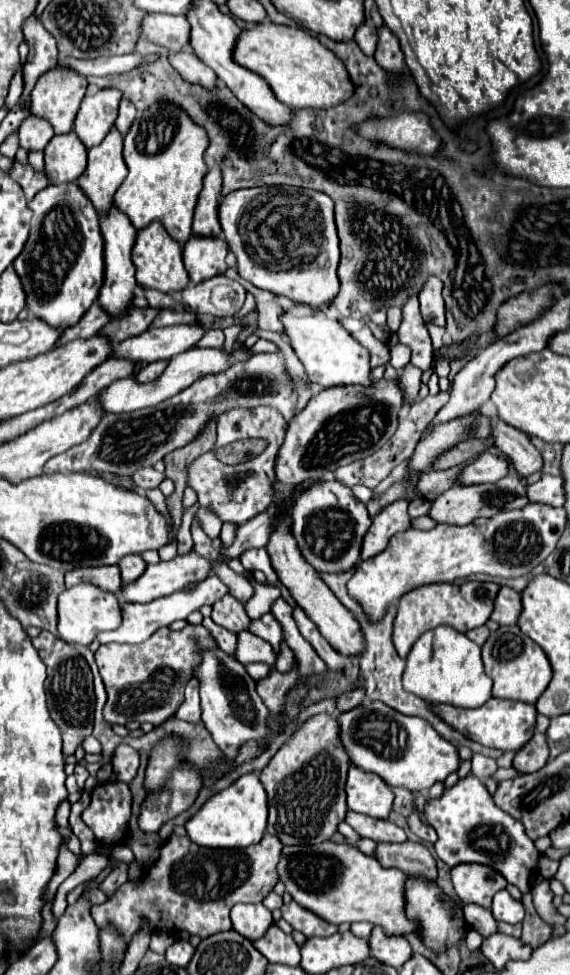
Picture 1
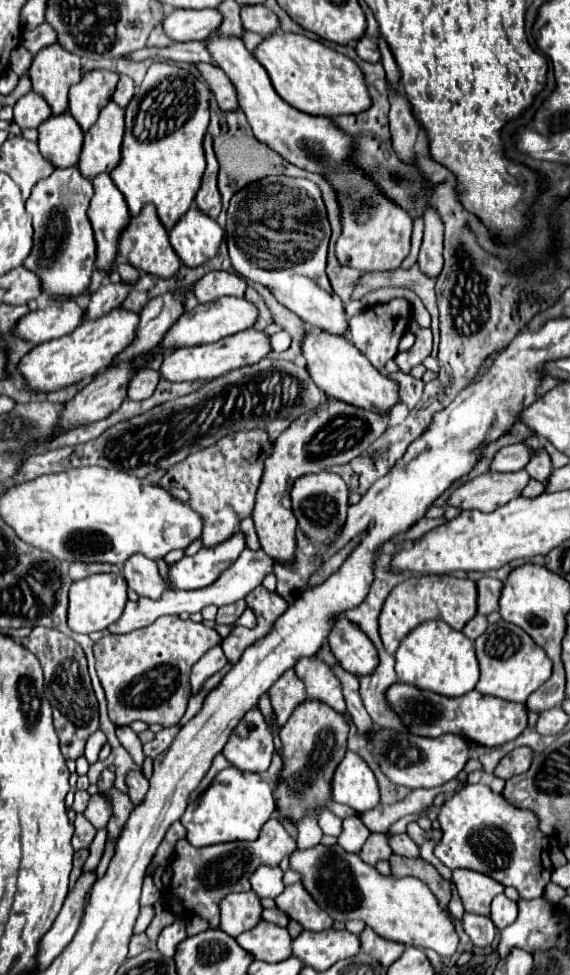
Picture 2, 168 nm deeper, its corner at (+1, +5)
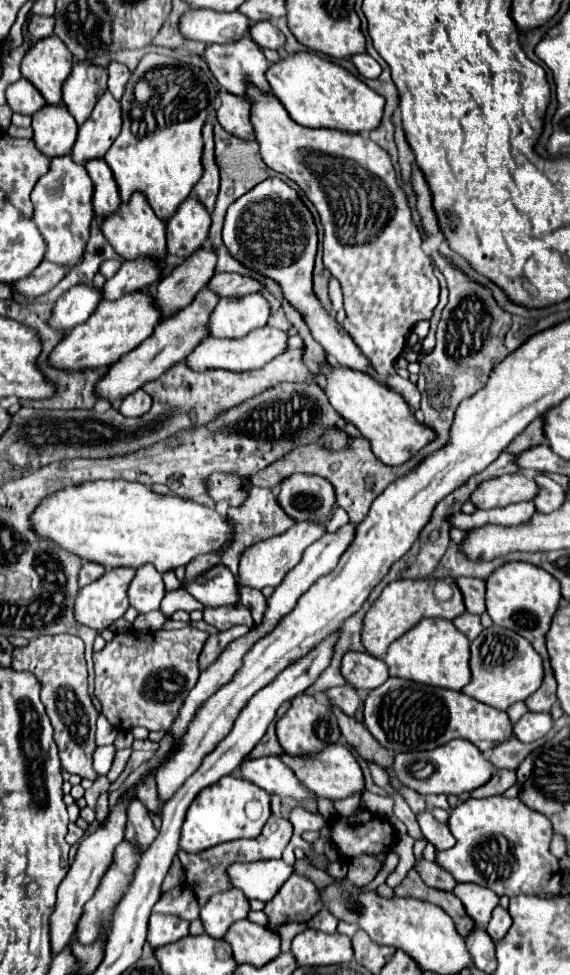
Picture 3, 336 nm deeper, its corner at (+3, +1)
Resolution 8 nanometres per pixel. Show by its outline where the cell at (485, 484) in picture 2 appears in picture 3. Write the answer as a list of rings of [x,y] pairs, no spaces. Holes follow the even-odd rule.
[[[510,473],[480,483],[478,489],[472,493],[470,501],[478,509],[496,509],[518,501],[530,501],[536,493],[538,485],[534,483],[534,479],[520,473]]]

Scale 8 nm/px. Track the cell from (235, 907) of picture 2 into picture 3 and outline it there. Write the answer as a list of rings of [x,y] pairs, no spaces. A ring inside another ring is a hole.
[[[230,889],[226,893],[216,893],[210,901],[200,909],[200,919],[210,937],[224,937],[224,931],[230,929],[232,923],[246,919],[250,913],[250,901],[240,893],[240,889]]]

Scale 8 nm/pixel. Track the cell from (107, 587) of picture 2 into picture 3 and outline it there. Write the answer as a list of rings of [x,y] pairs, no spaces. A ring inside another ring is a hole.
[[[116,567],[80,589],[74,603],[74,617],[80,625],[102,631],[120,619],[128,609],[126,589],[134,577],[134,569]]]

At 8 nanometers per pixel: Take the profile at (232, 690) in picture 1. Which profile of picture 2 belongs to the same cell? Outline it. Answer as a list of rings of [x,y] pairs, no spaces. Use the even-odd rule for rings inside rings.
[[[258,709],[246,713],[246,717],[234,729],[234,735],[230,735],[222,753],[240,771],[264,773],[270,767],[274,753],[272,733]]]

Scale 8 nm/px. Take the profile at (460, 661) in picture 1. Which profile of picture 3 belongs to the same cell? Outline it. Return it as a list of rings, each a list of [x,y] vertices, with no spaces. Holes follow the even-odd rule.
[[[424,619],[412,631],[404,633],[396,639],[386,653],[386,665],[390,677],[404,677],[408,681],[416,681],[422,685],[436,685],[442,689],[462,691],[468,681],[472,681],[470,673],[470,641],[446,619]]]

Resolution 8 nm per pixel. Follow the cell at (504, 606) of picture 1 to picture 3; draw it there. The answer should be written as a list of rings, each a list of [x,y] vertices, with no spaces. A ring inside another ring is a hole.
[[[460,577],[456,579],[468,613],[482,615],[486,611],[486,583],[482,579],[472,579],[472,577]]]

